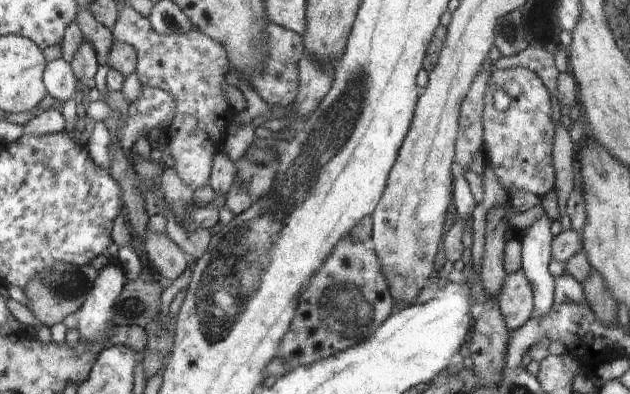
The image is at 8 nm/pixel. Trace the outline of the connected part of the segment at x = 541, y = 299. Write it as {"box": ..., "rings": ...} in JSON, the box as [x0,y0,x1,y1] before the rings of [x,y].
{"box":[521,209,555,317],"rings":[[[542,209],[542,214],[539,218],[534,220],[533,224],[525,229],[525,234],[521,241],[521,268],[527,277],[529,277],[530,284],[533,287],[534,300],[534,317],[544,316],[554,302],[555,284],[553,276],[549,271],[549,264],[551,261],[551,244],[553,235],[550,233],[550,226],[553,220],[548,217],[546,212]]]}

